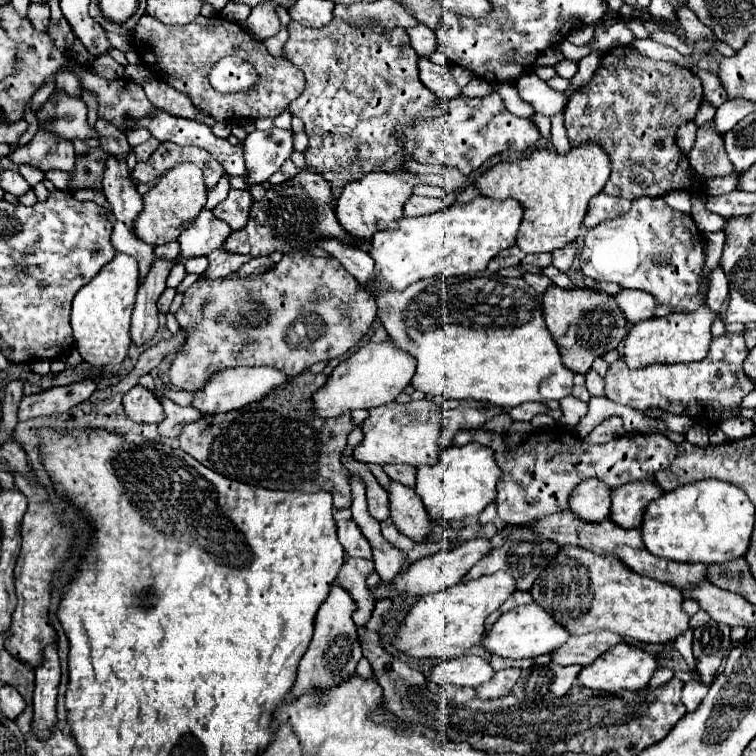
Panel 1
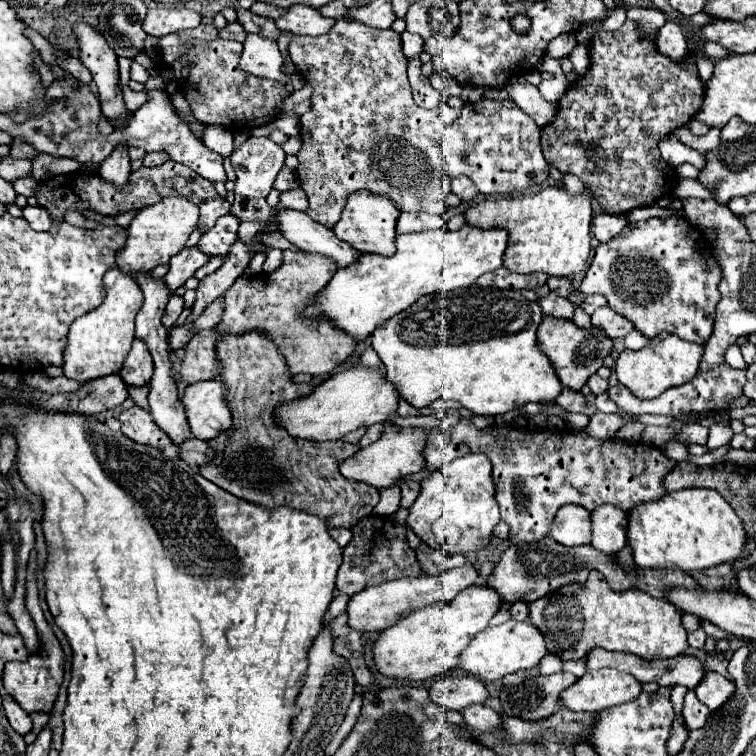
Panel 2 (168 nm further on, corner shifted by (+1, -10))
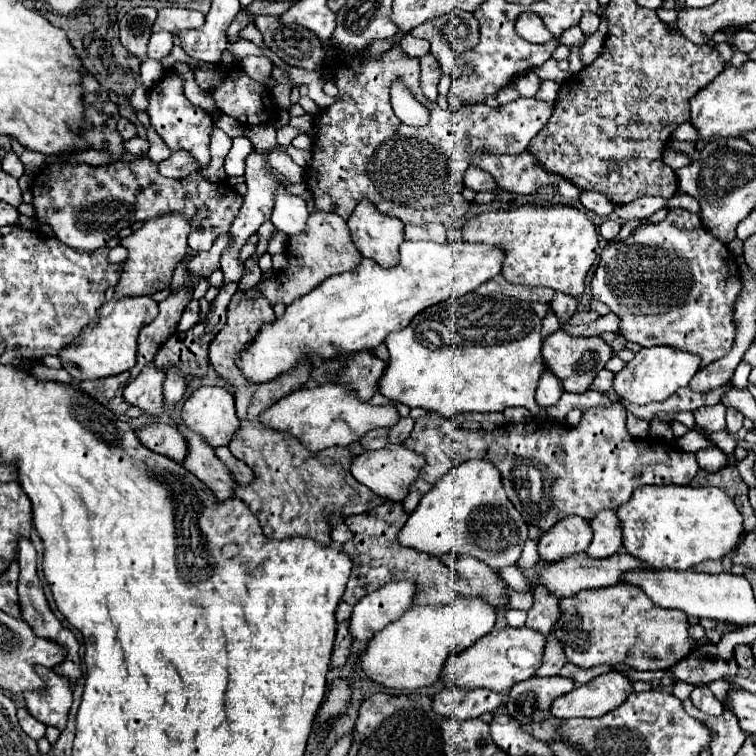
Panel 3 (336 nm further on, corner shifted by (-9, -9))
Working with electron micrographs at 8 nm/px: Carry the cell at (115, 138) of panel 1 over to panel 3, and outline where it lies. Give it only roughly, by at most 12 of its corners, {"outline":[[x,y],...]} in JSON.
{"outline":[[128,119],[118,121],[118,133],[122,139],[138,135],[136,125]]}

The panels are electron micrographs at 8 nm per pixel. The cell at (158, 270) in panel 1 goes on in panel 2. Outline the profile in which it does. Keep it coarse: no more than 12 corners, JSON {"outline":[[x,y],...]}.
{"outline":[[134,338],[120,376],[130,386],[152,378],[152,356]]}

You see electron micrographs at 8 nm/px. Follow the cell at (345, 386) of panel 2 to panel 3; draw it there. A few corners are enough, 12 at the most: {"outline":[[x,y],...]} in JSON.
{"outline":[[344,385],[298,389],[262,425],[308,451],[346,447],[392,427],[396,407],[362,403]]}

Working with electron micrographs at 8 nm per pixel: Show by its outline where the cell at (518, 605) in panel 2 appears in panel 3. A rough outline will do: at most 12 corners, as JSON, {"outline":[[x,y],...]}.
{"outline":[[534,589],[526,625],[548,635],[560,617],[558,597]]}

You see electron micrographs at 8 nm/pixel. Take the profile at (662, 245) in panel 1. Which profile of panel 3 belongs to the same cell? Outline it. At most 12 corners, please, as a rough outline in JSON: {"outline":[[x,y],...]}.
{"outline":[[672,209],[608,243],[590,289],[620,335],[702,359],[734,345],[728,247]]}

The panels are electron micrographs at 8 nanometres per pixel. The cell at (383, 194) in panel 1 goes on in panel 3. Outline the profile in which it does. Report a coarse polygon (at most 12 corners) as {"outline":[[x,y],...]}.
{"outline":[[370,201],[348,227],[362,257],[386,269],[398,263],[404,223]]}

